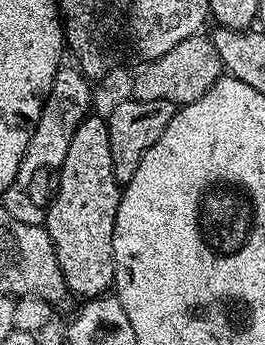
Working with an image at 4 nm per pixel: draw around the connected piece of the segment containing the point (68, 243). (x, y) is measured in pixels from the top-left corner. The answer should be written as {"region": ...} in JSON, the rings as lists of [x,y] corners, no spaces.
{"region":[[[97,114],[86,117],[80,126],[76,126],[76,134],[72,134],[72,143],[68,146],[68,154],[64,154],[64,162],[57,169],[58,189],[54,192],[54,201],[46,208],[45,230],[52,238],[52,246],[60,262],[60,270],[64,274],[67,293],[74,292],[81,298],[93,298],[107,295],[114,287],[114,231],[116,230],[116,210],[120,206],[122,188],[116,174],[112,170],[112,150],[108,142],[108,123]]]}

